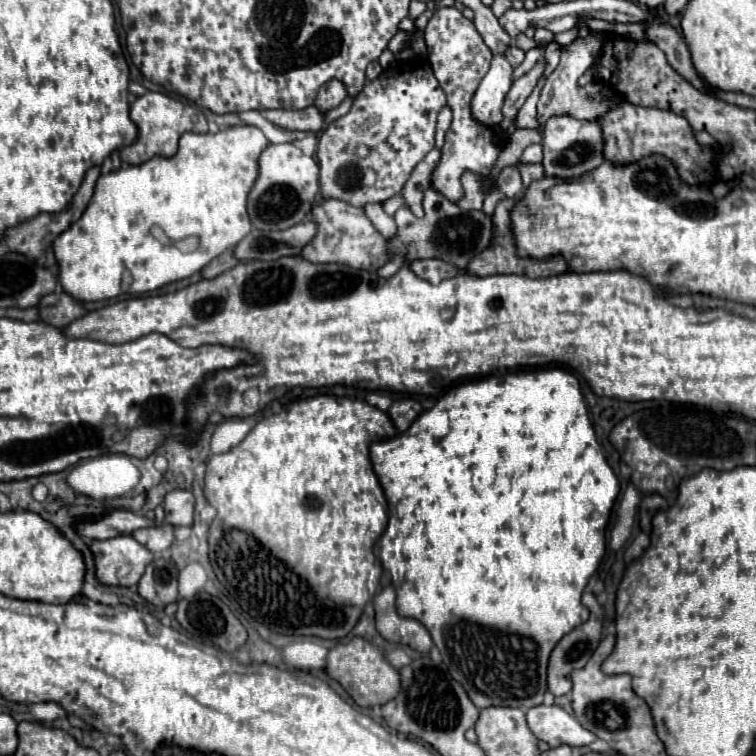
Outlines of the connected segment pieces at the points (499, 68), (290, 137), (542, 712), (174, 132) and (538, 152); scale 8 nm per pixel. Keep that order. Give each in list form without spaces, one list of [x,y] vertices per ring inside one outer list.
[[[494,56],[488,74],[482,78],[472,98],[472,114],[476,120],[488,126],[500,124],[502,104],[512,84],[512,72],[514,72],[514,66],[504,56]]]
[[[251,110],[253,114],[253,120],[248,119],[249,111],[243,112],[243,118],[241,113],[241,120],[245,124],[256,124],[265,134],[268,139],[268,146],[264,148],[264,152],[260,154],[258,158],[258,178],[248,194],[248,216],[250,216],[250,222],[252,226],[256,228],[262,228],[262,230],[282,230],[282,228],[290,228],[294,224],[300,224],[302,220],[308,218],[310,210],[312,210],[312,204],[314,204],[314,198],[318,194],[318,164],[316,164],[316,152],[312,156],[306,156],[298,144],[294,144],[296,140],[302,140],[304,136],[308,134],[314,134],[312,132],[297,132],[284,130],[263,118],[259,111]]]
[[[534,706],[526,712],[528,728],[552,748],[568,744],[568,746],[588,746],[596,740],[596,736],[580,726],[580,722],[568,714],[564,708],[552,706]]]
[[[146,92],[144,96],[136,98],[136,102],[130,106],[130,120],[138,126],[138,138],[134,144],[120,150],[120,158],[128,164],[142,164],[154,156],[170,158],[178,150],[178,140],[184,132],[208,132],[206,116],[200,108],[184,104],[178,98],[170,98],[162,92]]]
[[[540,144],[527,147],[520,158],[520,161],[526,164],[536,164],[540,160],[542,160],[542,146]]]

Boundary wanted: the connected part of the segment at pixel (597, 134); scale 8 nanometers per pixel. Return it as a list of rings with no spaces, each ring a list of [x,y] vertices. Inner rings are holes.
[[[568,114],[550,116],[550,120],[546,120],[544,124],[542,146],[544,146],[542,166],[546,170],[546,176],[574,178],[598,168],[606,160],[602,126],[598,124],[598,120],[576,120]]]

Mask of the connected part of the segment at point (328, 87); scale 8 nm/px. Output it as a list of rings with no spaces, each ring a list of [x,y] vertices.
[[[330,80],[330,82],[326,82],[326,84],[318,90],[318,96],[316,96],[316,100],[314,100],[314,106],[316,106],[320,112],[326,112],[326,110],[330,110],[330,108],[336,108],[344,98],[346,98],[344,84],[338,82],[338,80]]]

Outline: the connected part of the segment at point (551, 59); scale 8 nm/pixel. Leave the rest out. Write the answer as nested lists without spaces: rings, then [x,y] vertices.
[[[550,42],[548,46],[546,46],[546,50],[544,50],[544,60],[546,60],[546,72],[544,72],[544,78],[558,66],[558,60],[560,60],[560,46],[558,44],[554,44],[554,42]]]

